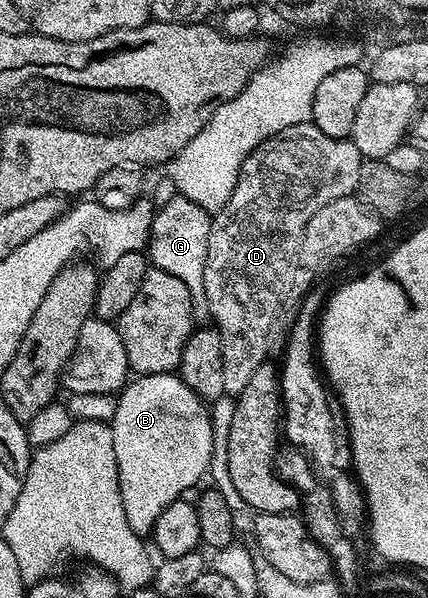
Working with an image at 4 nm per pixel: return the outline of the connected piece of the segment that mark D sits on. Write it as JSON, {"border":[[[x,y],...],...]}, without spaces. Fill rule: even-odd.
{"border":[[[312,121],[308,123],[300,123],[299,125],[291,125],[287,129],[283,129],[279,133],[275,133],[270,139],[265,139],[252,153],[243,161],[239,177],[235,181],[235,189],[231,193],[231,197],[227,201],[227,205],[223,205],[220,211],[212,216],[209,225],[209,236],[207,237],[207,257],[205,258],[205,268],[203,269],[203,289],[207,297],[207,305],[209,313],[215,313],[215,317],[219,317],[219,321],[223,323],[223,333],[221,337],[221,348],[223,357],[227,357],[227,365],[223,365],[223,389],[231,389],[231,395],[237,396],[243,393],[243,388],[247,386],[247,381],[251,381],[251,377],[255,374],[255,369],[262,363],[266,362],[269,357],[269,334],[273,331],[273,322],[277,319],[277,310],[281,307],[281,282],[285,279],[291,265],[294,266],[298,252],[301,250],[301,241],[303,233],[307,229],[307,221],[311,221],[311,217],[315,217],[315,213],[319,213],[319,209],[323,209],[323,205],[331,205],[331,201],[339,201],[343,197],[353,195],[357,189],[359,181],[359,169],[363,162],[363,157],[359,153],[359,149],[354,145],[352,138],[336,139],[335,137],[327,137],[327,133],[320,131]]]}

